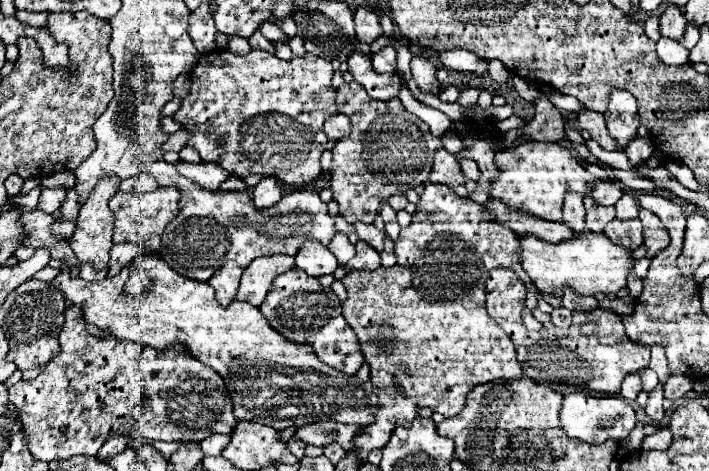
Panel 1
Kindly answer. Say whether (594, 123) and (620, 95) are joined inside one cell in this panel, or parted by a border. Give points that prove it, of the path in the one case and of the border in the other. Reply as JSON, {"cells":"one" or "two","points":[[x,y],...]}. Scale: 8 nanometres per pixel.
{"cells":"two","points":[[604,114],[609,134],[611,134],[611,136],[617,141],[617,144],[620,144],[620,149]]}

